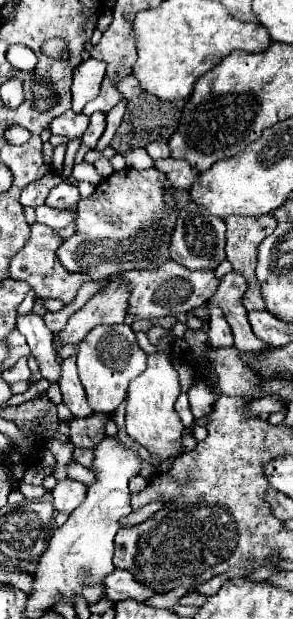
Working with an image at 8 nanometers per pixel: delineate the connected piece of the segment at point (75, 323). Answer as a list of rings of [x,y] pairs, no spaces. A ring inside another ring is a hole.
[[[112,279],[98,295],[94,295],[80,311],[76,311],[66,327],[60,331],[62,343],[78,343],[96,325],[116,325],[122,323],[128,311],[128,285],[124,281]]]

